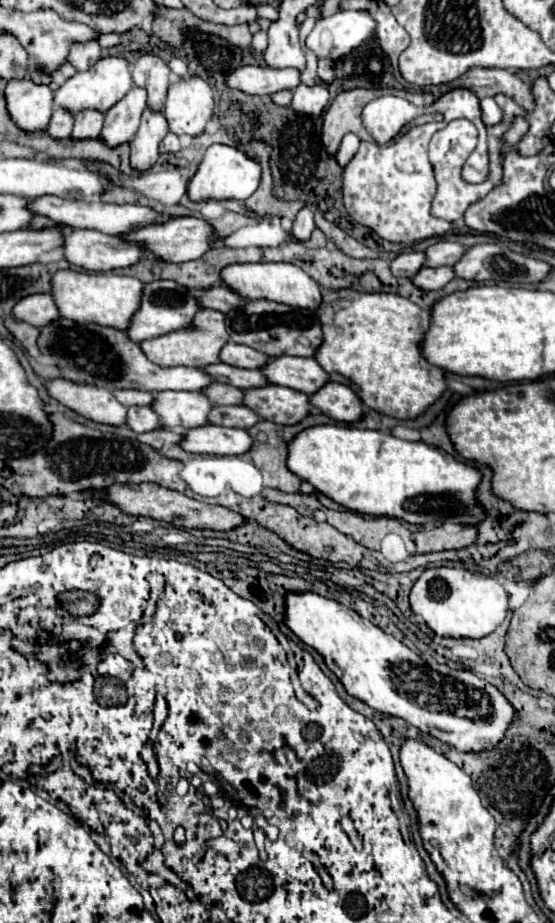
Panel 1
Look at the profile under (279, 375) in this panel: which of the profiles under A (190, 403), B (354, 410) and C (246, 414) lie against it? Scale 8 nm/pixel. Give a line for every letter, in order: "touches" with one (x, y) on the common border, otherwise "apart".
A: apart
B: touches (319, 388)
C: apart

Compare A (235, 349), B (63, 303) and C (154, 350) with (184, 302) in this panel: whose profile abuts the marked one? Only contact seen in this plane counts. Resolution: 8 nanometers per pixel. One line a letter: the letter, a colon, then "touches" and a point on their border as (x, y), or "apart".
A: apart
B: touches (139, 307)
C: touches (173, 331)

